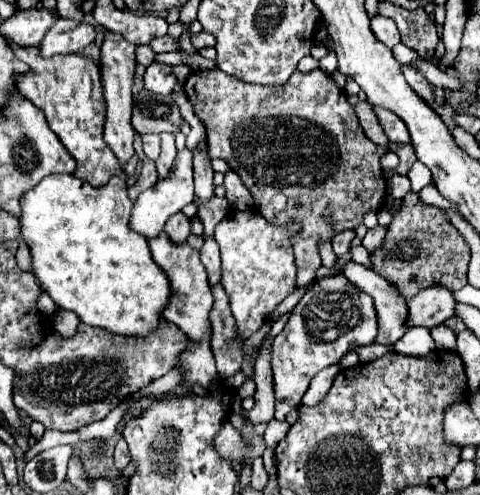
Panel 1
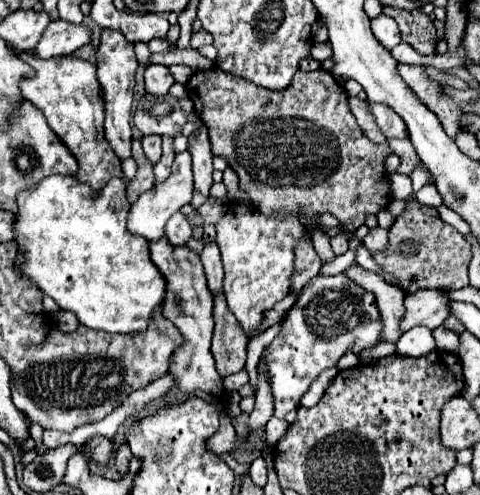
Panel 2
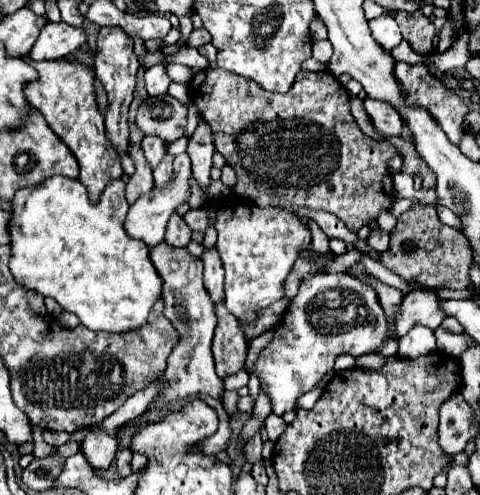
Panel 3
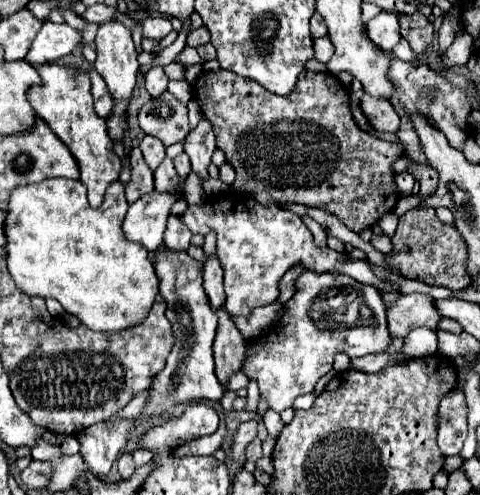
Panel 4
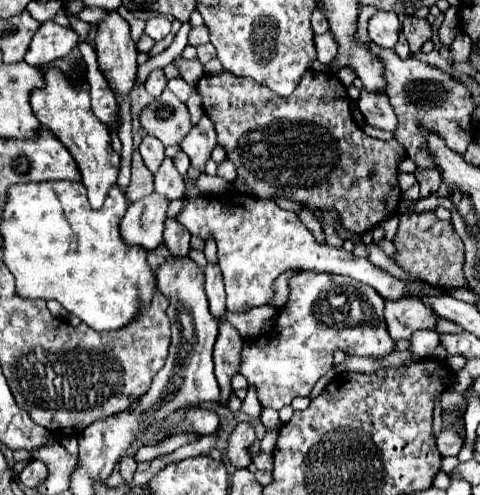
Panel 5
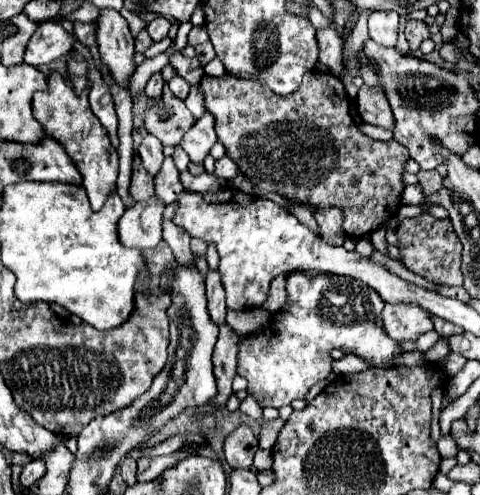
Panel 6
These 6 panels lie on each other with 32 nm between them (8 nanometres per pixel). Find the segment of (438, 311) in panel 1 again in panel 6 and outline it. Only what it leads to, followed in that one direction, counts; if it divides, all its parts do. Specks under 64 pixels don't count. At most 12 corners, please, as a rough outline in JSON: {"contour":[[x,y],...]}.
{"contour":[[386,304],[384,330],[392,340],[416,340],[434,328],[418,304]]}

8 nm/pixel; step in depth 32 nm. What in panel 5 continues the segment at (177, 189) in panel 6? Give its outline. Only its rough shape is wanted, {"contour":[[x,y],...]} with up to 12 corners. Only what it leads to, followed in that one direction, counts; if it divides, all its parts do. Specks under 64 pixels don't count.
{"contour":[[166,158],[154,174],[156,192],[184,198],[184,178]]}

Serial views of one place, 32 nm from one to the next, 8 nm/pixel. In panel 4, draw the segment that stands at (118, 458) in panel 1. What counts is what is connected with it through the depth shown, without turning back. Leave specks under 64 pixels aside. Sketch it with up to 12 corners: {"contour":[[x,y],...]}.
{"contour":[[132,454],[118,456],[118,472],[122,478],[130,478],[134,472]]}

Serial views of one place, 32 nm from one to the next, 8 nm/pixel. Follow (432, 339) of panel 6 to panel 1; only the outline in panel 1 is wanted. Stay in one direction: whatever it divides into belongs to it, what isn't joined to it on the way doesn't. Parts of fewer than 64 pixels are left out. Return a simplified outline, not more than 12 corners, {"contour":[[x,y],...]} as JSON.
{"contour":[[410,328],[394,350],[426,356],[436,348],[430,330]]}

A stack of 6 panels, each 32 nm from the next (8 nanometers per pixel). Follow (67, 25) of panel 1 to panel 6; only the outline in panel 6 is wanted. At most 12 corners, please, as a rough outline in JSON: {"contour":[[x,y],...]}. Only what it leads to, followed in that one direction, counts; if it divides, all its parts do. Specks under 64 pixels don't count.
{"contour":[[42,22],[28,42],[24,62],[50,64],[74,48],[76,36]]}

